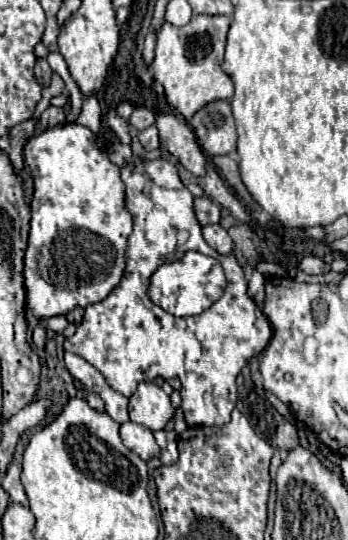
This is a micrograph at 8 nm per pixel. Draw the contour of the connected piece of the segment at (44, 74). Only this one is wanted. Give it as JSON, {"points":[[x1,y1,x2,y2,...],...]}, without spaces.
{"points":[[39,59,37,61,37,67,35,67,35,77,37,77,37,81,41,83,41,85,49,85,49,79,51,79,51,69,49,69,49,65,47,65,47,61,45,59]]}

